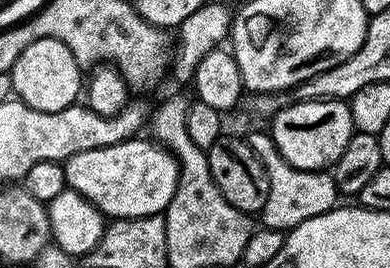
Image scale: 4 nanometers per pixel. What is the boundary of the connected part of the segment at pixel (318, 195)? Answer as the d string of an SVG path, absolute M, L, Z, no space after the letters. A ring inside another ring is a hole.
M268 132L248 134L247 140L251 151L255 151L255 155L263 163L269 180L267 203L259 214L260 224L264 228L288 231L307 219L315 219L315 215L323 215L338 208L339 194L337 185L333 182L332 172L295 168L283 159Z

